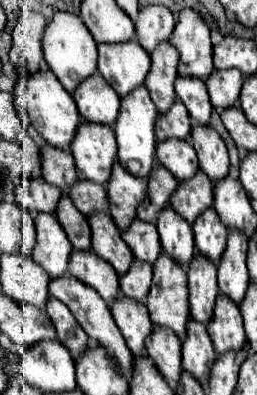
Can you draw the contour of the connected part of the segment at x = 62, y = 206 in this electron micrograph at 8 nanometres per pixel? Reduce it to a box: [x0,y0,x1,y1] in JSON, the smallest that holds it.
[55,197,91,249]

